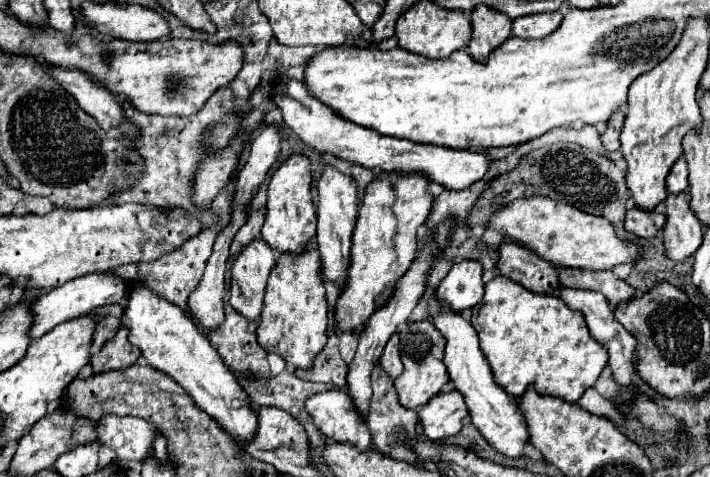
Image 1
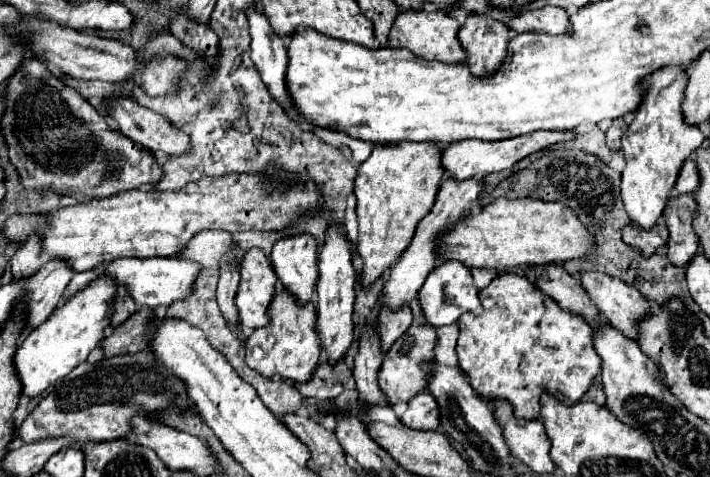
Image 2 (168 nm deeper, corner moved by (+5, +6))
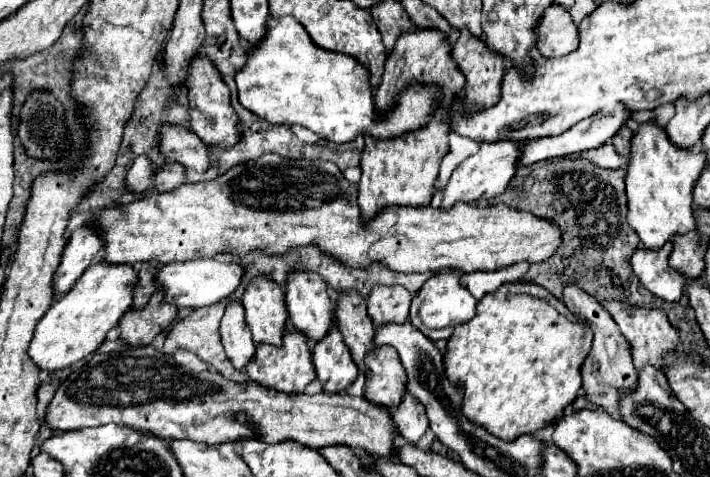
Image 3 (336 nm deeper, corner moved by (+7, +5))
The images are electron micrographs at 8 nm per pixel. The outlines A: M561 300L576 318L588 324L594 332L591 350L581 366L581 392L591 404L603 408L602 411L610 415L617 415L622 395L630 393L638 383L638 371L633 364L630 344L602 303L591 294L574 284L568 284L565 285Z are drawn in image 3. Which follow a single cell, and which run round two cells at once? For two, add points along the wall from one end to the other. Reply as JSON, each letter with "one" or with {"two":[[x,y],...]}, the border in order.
{"A":"one"}

